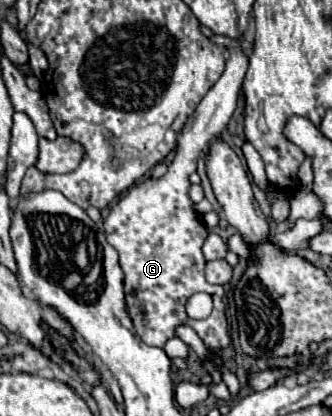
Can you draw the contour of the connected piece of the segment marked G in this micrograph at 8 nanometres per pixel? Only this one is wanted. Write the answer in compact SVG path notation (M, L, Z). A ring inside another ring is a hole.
M229 48L225 70L177 136L177 154L167 174L159 180L147 178L145 182L129 188L105 218L105 238L119 252L121 268L125 272L127 312L137 334L149 346L163 346L179 324L189 324L209 350L221 350L229 346L223 304L225 290L223 286L213 286L205 280L205 258L201 246L207 238L207 230L187 194L191 186L187 178L191 172L195 172L197 158L201 156L205 144L219 138L233 116L247 68L249 58L243 54L243 50ZM195 292L207 292L213 298L213 312L203 320L193 320L185 312L185 304Z

